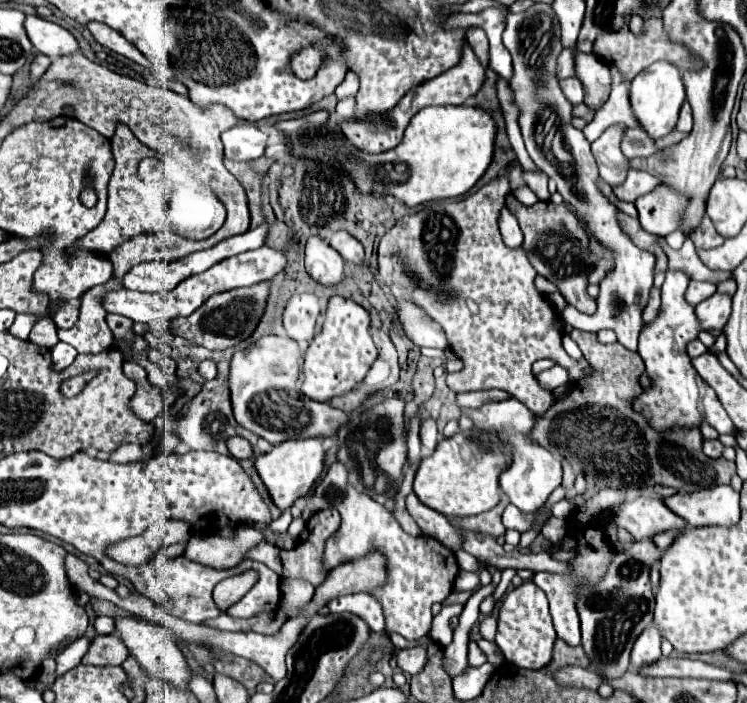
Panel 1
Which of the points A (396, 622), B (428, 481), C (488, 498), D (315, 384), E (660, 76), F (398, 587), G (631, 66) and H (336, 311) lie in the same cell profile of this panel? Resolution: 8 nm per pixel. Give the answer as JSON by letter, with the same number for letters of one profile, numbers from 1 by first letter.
{"A":1,"B":2,"C":2,"D":3,"E":4,"F":1,"G":5,"H":3}

